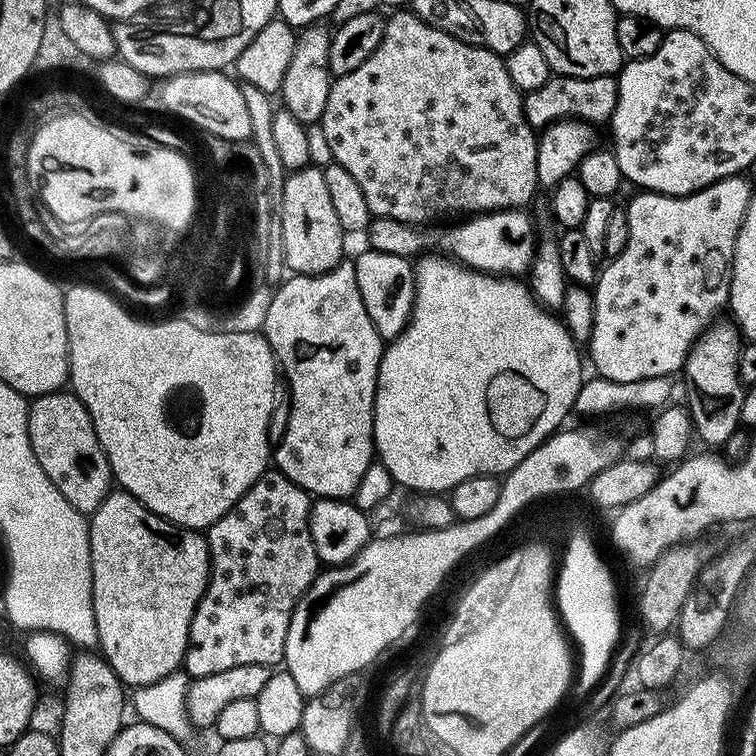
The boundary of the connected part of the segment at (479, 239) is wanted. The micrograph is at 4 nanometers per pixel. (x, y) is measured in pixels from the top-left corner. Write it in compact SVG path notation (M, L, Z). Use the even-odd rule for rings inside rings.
M524 210L507 212L485 212L479 216L461 219L453 223L445 232L436 233L432 230L425 238L419 227L403 224L397 220L373 219L366 229L366 237L371 251L398 254L399 256L415 257L425 249L439 249L451 259L475 268L477 272L507 274L513 278L527 273L532 267L532 255L536 252L537 237L532 237L532 220ZM424 244L428 248L424 248ZM440 247L440 248L436 248ZM416 252L416 253L415 253Z

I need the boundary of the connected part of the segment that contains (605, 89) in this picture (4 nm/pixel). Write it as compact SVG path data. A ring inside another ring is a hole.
M553 74L546 82L546 86L524 96L524 113L530 126L537 130L543 130L549 124L557 122L583 122L593 126L607 125L612 119L614 106L618 102L616 81L616 76L578 78Z

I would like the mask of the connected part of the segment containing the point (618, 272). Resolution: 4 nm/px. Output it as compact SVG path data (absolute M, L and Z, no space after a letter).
M743 175L731 176L725 180L714 182L697 192L691 192L688 196L663 196L660 192L637 191L632 199L627 201L626 211L630 222L630 242L626 242L626 250L622 254L611 257L608 265L599 269L594 285L596 297L596 309L594 310L594 330L592 337L586 345L586 352L592 355L592 364L597 377L612 379L614 382L638 382L644 378L658 378L659 376L672 376L679 373L684 367L688 352L692 349L692 343L700 337L705 328L713 323L716 311L722 309L728 303L728 281L732 271L732 255L736 245L736 235L744 221L744 215L748 209L750 198L754 194L754 188Z

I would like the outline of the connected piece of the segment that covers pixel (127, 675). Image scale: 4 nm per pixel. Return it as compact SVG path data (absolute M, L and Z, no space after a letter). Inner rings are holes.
M113 490L98 506L98 510L90 513L88 520L88 537L90 538L90 570L92 571L92 605L94 606L94 622L98 626L98 648L105 660L114 670L121 684L135 690L142 686L150 686L162 678L169 676L183 665L184 655L188 649L190 622L194 618L194 610L198 610L198 602L208 589L208 575L212 569L212 559L208 549L208 537L203 531L195 528L184 528L181 524L172 524L154 514L142 501L123 490Z

